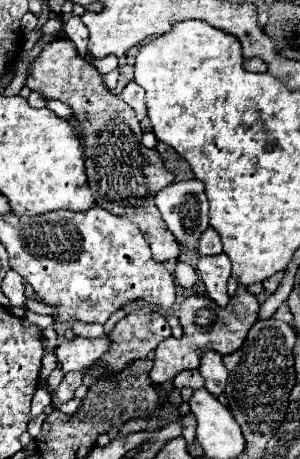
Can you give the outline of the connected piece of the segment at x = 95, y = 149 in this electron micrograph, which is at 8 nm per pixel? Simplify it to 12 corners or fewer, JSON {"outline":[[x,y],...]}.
{"outline":[[73,41],[25,85],[75,109],[95,203],[135,219],[155,261],[179,247],[153,203],[173,183],[135,111]]}

